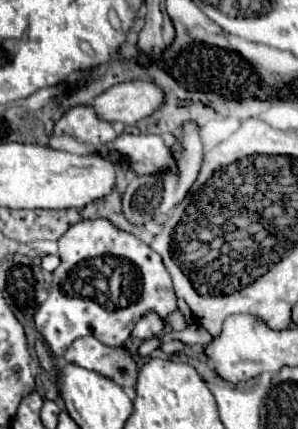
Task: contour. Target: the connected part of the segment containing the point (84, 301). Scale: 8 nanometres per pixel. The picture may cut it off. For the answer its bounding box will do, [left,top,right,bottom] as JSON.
[36,219,176,357]

